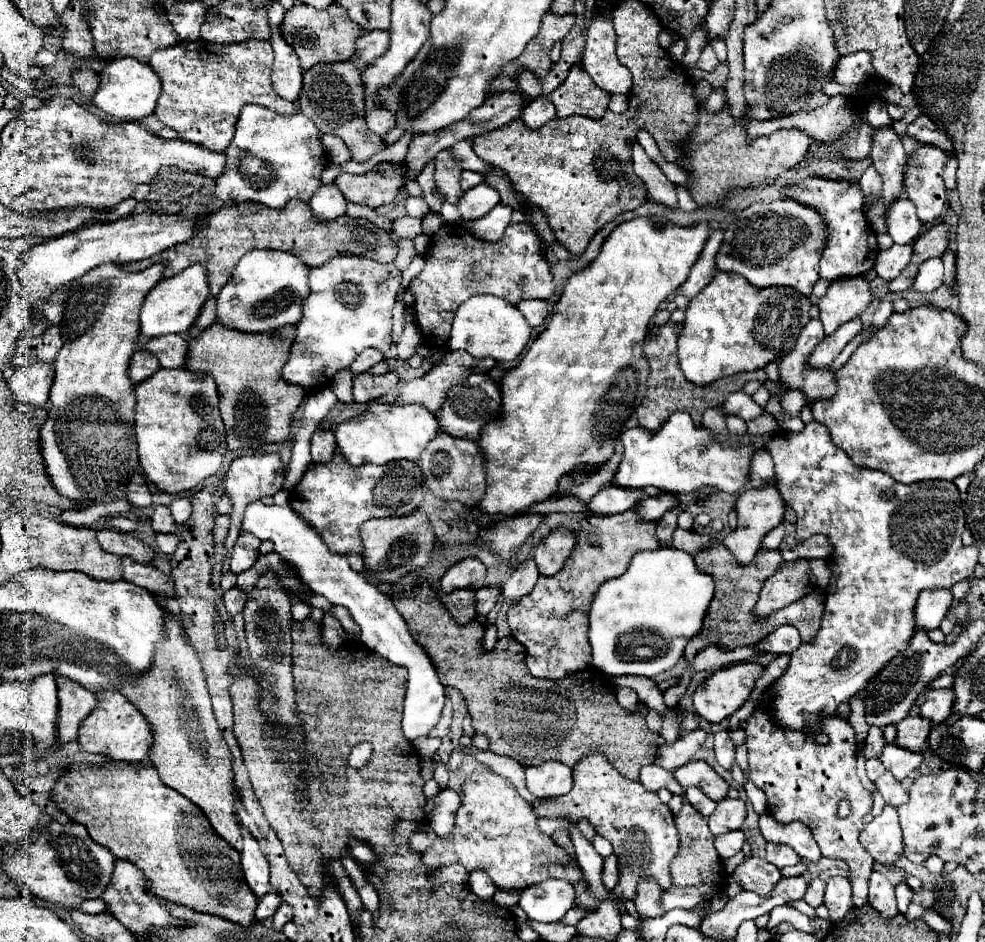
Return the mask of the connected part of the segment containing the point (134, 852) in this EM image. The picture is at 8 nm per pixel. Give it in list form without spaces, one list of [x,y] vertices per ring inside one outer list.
[[[72,764],[70,770],[56,782],[52,788],[54,802],[74,820],[88,828],[88,834],[94,842],[106,846],[116,858],[132,862],[140,868],[154,890],[154,894],[188,906],[196,912],[214,914],[230,922],[252,926],[256,924],[256,906],[258,898],[244,880],[240,868],[240,854],[214,832],[206,814],[188,798],[168,788],[158,776],[156,768],[144,764]]]

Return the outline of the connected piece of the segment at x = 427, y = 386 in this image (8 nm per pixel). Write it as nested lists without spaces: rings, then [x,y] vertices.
[[[448,352],[444,360],[434,366],[426,376],[406,382],[400,388],[398,404],[424,404],[430,412],[442,408],[446,392],[464,382],[474,372],[488,372],[496,362],[492,358],[474,358],[468,352]]]

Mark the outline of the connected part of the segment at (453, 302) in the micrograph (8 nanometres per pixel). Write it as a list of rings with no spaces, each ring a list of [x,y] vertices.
[[[528,222],[510,224],[504,238],[498,242],[480,240],[468,234],[468,230],[460,224],[444,224],[430,236],[424,258],[426,266],[408,284],[408,292],[414,296],[416,320],[424,346],[428,348],[444,348],[448,344],[454,312],[470,296],[494,294],[510,304],[518,304],[526,298],[548,300],[554,294],[552,274],[540,250],[540,238]]]

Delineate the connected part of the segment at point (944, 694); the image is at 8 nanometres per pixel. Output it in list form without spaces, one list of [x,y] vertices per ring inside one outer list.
[[[942,688],[942,690],[930,690],[926,692],[926,698],[920,706],[920,716],[940,724],[952,714],[952,704],[954,704],[956,692],[954,688]]]

